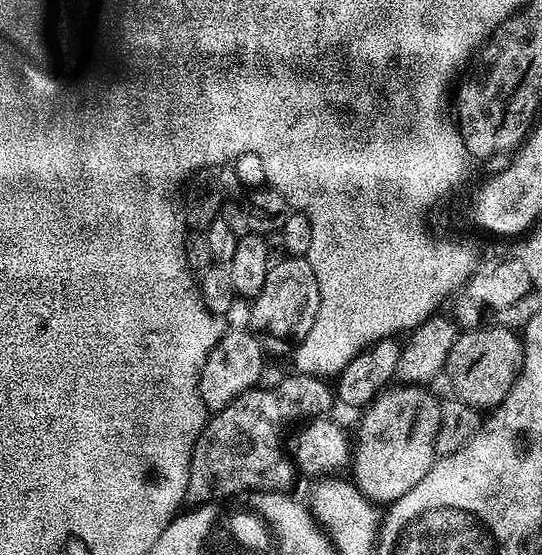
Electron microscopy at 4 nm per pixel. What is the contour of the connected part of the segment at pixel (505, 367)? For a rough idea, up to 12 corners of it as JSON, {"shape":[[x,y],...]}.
{"shape":[[511,327],[456,336],[445,378],[458,400],[490,411],[513,387],[523,342]]}

